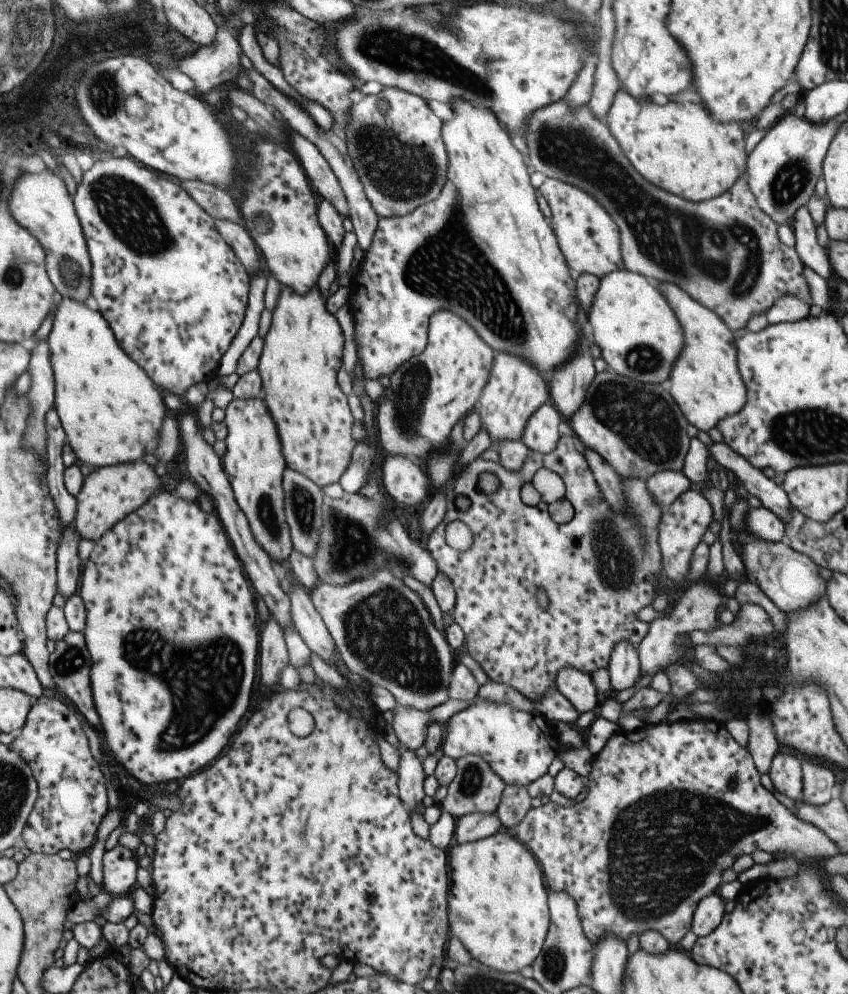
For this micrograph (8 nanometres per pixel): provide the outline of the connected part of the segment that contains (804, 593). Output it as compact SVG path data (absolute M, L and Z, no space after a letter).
M728 481L723 486L723 509L729 509L730 530L733 529L742 543L741 561L747 577L763 592L765 597L776 609L783 613L793 613L804 610L809 604L815 603L817 597L823 596L826 581L819 577L818 567L806 556L792 550L786 542L764 542L747 535L742 526L742 518L746 514L747 503L735 497L734 481Z

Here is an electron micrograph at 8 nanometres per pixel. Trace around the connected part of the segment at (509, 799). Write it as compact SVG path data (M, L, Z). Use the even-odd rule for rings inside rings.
M505 785L495 813L500 826L511 828L519 824L531 808L530 799L525 787Z

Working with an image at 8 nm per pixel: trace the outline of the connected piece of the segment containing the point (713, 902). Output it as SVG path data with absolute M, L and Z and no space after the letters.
M717 893L703 898L693 912L690 932L695 937L703 937L713 932L721 923L721 918L725 916L724 904Z

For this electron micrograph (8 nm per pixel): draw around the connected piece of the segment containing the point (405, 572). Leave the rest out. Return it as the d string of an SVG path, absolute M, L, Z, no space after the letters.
M357 493L343 494L338 500L322 496L322 530L318 548L311 558L321 585L347 585L353 580L369 577L385 564L401 581L404 576L409 576L430 586L437 574L433 558L425 548L407 537L393 513L392 522L385 529L378 528L378 516L385 510L382 504L380 496L363 499Z

